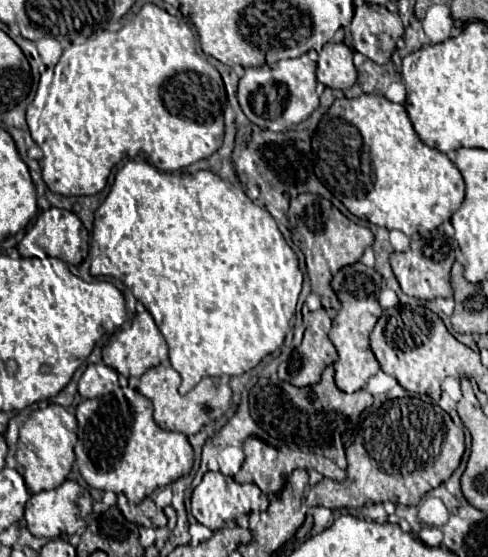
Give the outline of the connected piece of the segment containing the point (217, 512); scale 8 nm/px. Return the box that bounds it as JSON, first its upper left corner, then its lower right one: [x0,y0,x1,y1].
[192,471,269,530]

